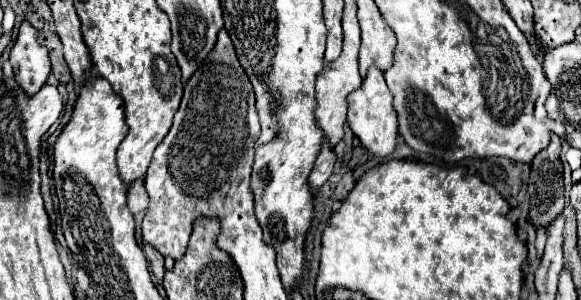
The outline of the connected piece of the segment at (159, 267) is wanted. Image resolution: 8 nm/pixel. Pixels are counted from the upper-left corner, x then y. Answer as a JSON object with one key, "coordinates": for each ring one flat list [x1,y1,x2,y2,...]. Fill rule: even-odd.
{"coordinates":[[145,244,145,256,147,256,147,260,151,262,151,270,153,270,155,278,161,280,161,278,163,278,163,272,165,272,163,256,161,256,157,250,153,250,153,246,149,246,149,244]]}

